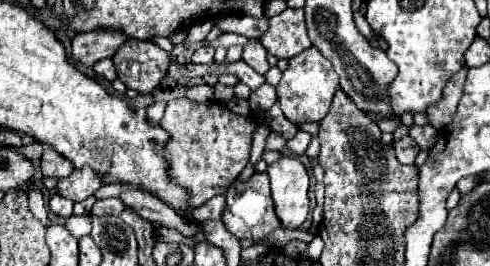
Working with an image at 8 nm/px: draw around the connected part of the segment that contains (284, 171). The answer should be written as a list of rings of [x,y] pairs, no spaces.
[[[282,155],[266,169],[272,187],[272,201],[280,225],[298,229],[308,215],[308,173],[300,159]]]

